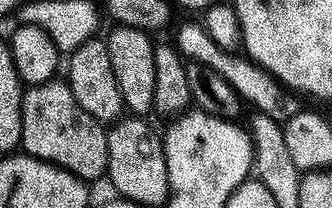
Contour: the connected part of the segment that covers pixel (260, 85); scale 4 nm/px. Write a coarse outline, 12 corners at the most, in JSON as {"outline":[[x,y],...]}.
{"outline":[[202,23],[183,24],[183,59],[217,70],[240,101],[280,122],[301,100],[246,54],[217,46]]}

